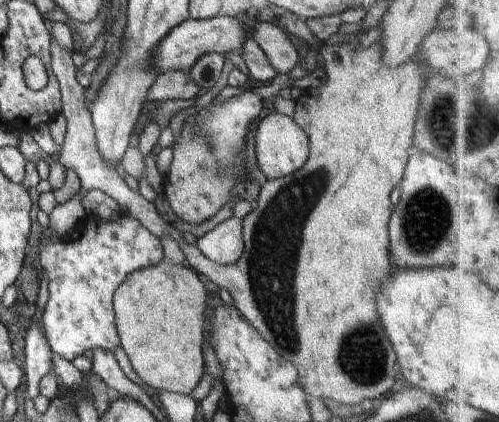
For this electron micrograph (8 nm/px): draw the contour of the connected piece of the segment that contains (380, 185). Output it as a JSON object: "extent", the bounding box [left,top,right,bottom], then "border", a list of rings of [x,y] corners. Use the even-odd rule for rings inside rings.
{"extent":[44,19,428,404],"border":[[[44,19],[51,35],[51,66],[57,80],[60,84],[60,91],[62,96],[62,115],[66,118],[67,134],[65,135],[64,143],[61,147],[61,154],[59,155],[56,163],[65,166],[65,168],[72,168],[75,170],[80,180],[80,186],[85,190],[97,189],[107,194],[107,196],[113,197],[115,202],[119,203],[123,214],[131,215],[141,222],[141,226],[145,227],[147,232],[153,234],[157,238],[161,239],[161,236],[169,236],[175,239],[175,242],[179,244],[179,248],[183,250],[187,265],[191,266],[195,271],[201,273],[208,280],[211,280],[214,284],[217,284],[219,288],[225,288],[230,292],[233,298],[233,306],[241,312],[241,316],[257,330],[265,340],[273,347],[273,350],[282,356],[297,368],[299,372],[299,378],[297,378],[297,384],[305,390],[309,397],[315,397],[321,400],[325,398],[331,398],[335,402],[340,404],[361,404],[363,400],[369,399],[374,400],[380,398],[388,392],[393,390],[395,386],[395,354],[393,354],[393,348],[379,324],[379,318],[377,318],[377,312],[375,312],[375,306],[373,306],[373,296],[375,292],[379,292],[379,286],[385,284],[381,280],[385,280],[385,276],[392,273],[392,260],[390,259],[389,252],[389,239],[388,239],[388,224],[392,213],[391,202],[389,202],[389,195],[393,192],[393,188],[397,187],[397,184],[401,182],[403,178],[403,170],[405,170],[405,162],[409,160],[409,150],[413,144],[413,132],[415,132],[415,116],[417,116],[417,110],[419,110],[419,100],[421,100],[421,90],[423,90],[426,77],[428,73],[421,64],[418,56],[415,56],[409,62],[405,62],[403,66],[397,66],[397,68],[389,68],[383,64],[381,60],[381,44],[373,43],[368,48],[364,48],[361,45],[354,46],[353,44],[341,44],[340,46],[324,45],[322,48],[322,54],[325,62],[325,80],[319,88],[307,88],[304,93],[295,100],[295,114],[293,114],[293,122],[303,128],[303,132],[307,134],[309,138],[309,158],[305,161],[305,164],[289,176],[281,177],[280,179],[273,179],[267,181],[257,189],[257,197],[254,199],[255,207],[249,212],[243,220],[243,238],[244,248],[242,250],[241,258],[237,262],[229,265],[215,264],[212,260],[209,260],[200,250],[199,247],[193,244],[187,244],[183,240],[182,232],[175,228],[172,223],[167,222],[157,213],[155,205],[148,202],[139,192],[133,191],[129,185],[121,178],[119,169],[113,168],[111,164],[105,162],[105,158],[99,154],[97,148],[97,139],[95,136],[95,129],[92,123],[90,114],[90,108],[86,106],[84,88],[77,81],[75,77],[78,69],[73,60],[71,59],[74,52],[68,52],[62,48],[52,36],[53,30],[49,19]]]}

